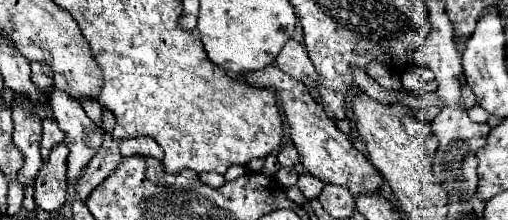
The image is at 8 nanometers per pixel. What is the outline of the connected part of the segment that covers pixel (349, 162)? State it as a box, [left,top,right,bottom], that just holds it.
[244,65,382,197]

